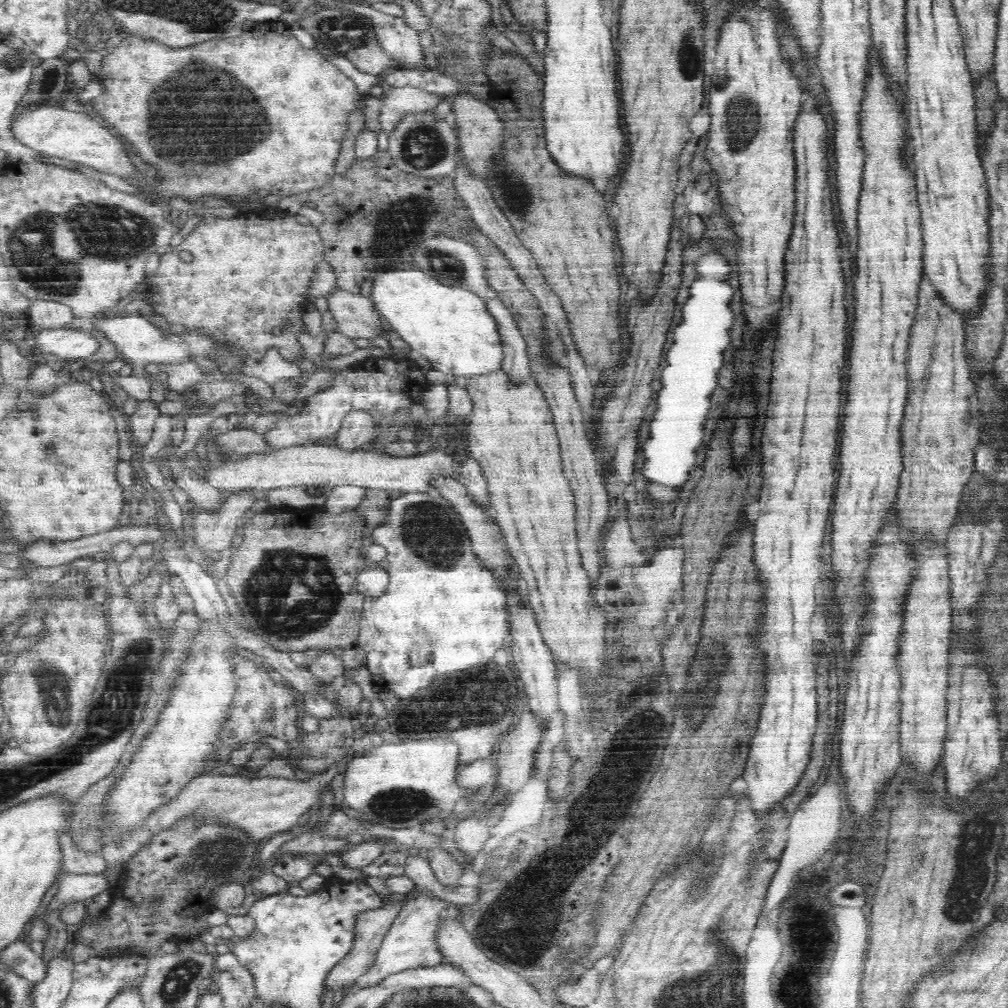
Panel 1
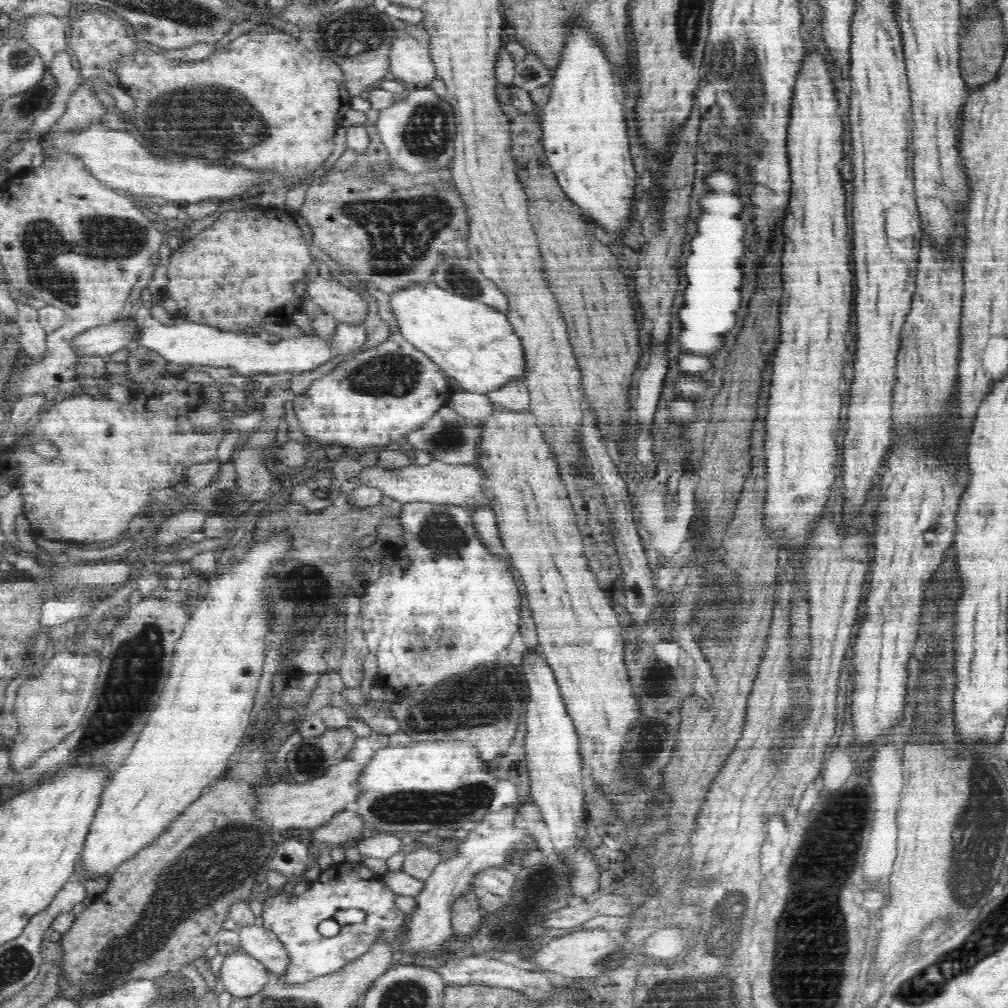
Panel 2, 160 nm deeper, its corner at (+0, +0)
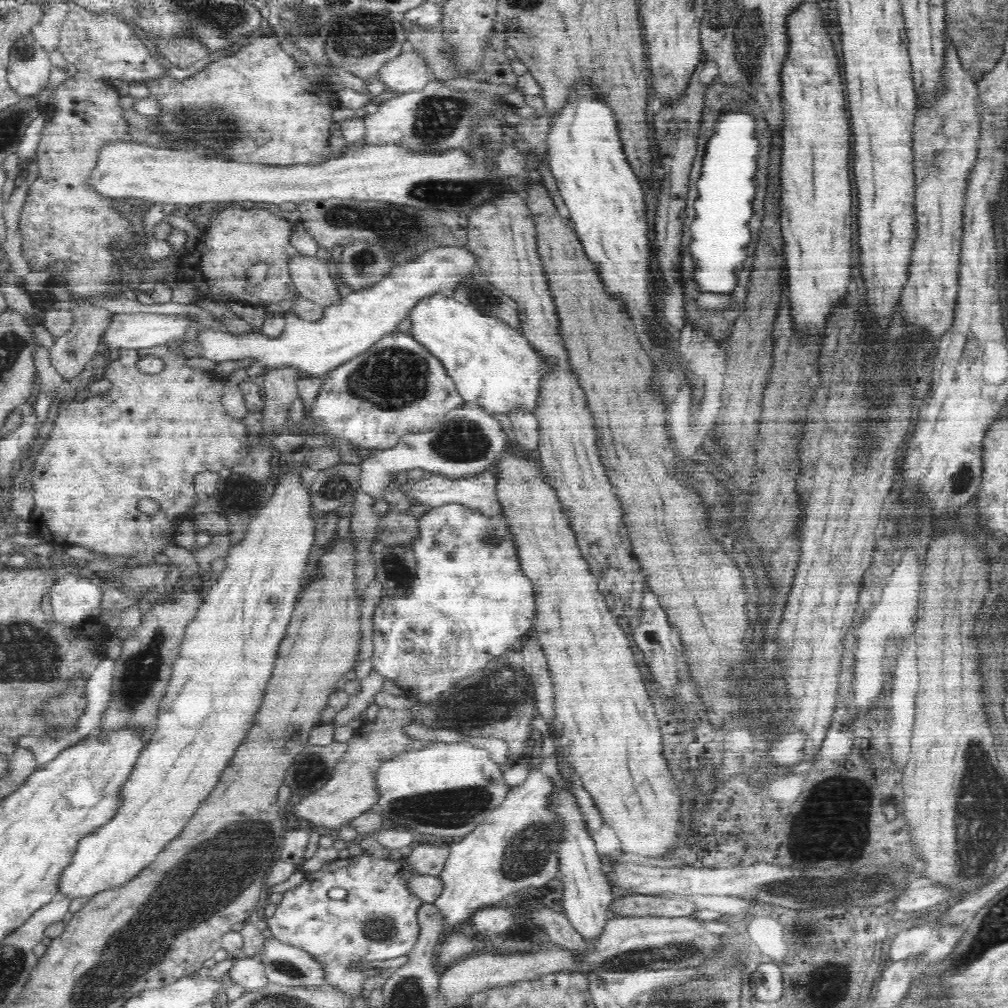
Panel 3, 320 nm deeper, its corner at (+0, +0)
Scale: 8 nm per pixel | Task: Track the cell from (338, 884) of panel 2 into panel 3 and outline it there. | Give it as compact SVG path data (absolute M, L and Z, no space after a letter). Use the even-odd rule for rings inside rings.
M367 854L353 857L342 855L338 860L330 862L328 866L324 866L324 868L316 872L305 873L305 878L300 885L284 892L284 898L282 898L282 901L278 904L274 914L272 914L270 918L266 918L267 928L270 929L271 936L282 939L292 946L301 948L308 956L312 957L312 959L320 965L320 971L322 971L322 976L320 977L322 977L322 982L337 984L337 987L346 994L354 997L362 997L367 988L366 982L368 982L368 974L365 969L366 962L388 960L390 958L407 955L410 950L414 948L414 944L416 944L419 936L420 927L416 918L416 910L421 906L422 901L408 891L408 887L406 887L406 878L408 878L408 874L415 874L415 872L410 870L410 867L406 864L406 860L403 858L391 857L389 859L379 859ZM336 887L346 890L347 896L344 899L335 900L334 898L328 897L328 892Z

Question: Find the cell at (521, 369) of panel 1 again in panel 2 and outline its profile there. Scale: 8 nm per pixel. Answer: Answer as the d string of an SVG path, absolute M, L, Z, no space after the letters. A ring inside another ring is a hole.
M524 372L518 374L518 376L508 378L500 388L486 390L484 395L488 397L491 403L498 402L506 408L512 408L512 410L528 408L530 402L530 391L527 387L527 380Z

